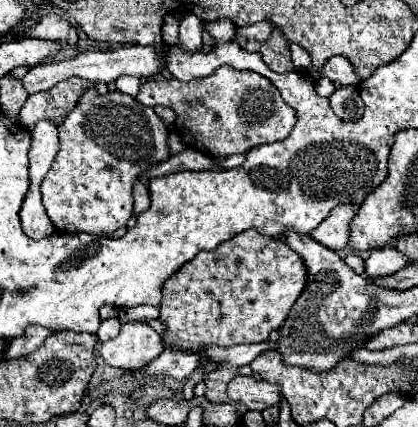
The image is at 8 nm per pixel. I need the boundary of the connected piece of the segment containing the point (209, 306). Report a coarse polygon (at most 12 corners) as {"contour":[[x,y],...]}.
{"contour":[[248,229],[164,283],[172,349],[266,341],[304,261]]}

